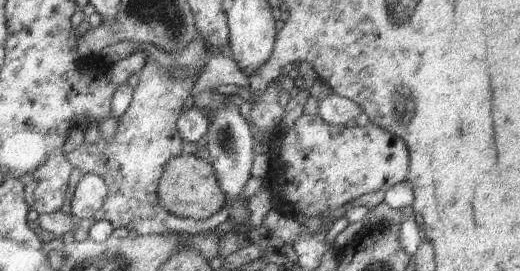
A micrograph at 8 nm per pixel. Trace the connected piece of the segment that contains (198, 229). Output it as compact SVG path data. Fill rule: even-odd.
M197 34L197 39L194 42L191 42L186 48L179 51L167 51L153 44L145 44L143 50L149 50L149 53L147 53L147 64L145 64L143 71L139 74L140 80L134 88L132 101L125 114L121 116L114 135L106 140L99 139L97 143L92 145L83 144L77 150L68 153L67 158L72 163L72 166L79 169L82 174L92 173L100 175L110 189L105 206L93 218L94 220L109 221L115 229L119 227L125 227L127 230L133 229L138 235L165 235L167 232L171 232L193 236L209 232L221 222L231 218L231 204L227 204L216 216L208 220L183 219L163 208L158 196L158 189L162 182L163 174L166 172L166 165L172 159L181 157L181 152L183 152L183 141L185 138L178 128L178 123L184 114L183 108L185 108L187 98L192 96L192 91L198 80L198 73L202 72L205 67L203 56L207 53L211 54L210 48L206 41L201 38L201 34ZM176 71L184 71L188 77L186 79L172 77Z

